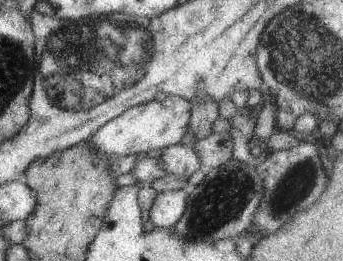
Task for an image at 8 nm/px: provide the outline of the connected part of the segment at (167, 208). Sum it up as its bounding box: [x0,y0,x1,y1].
[148,188,187,228]

